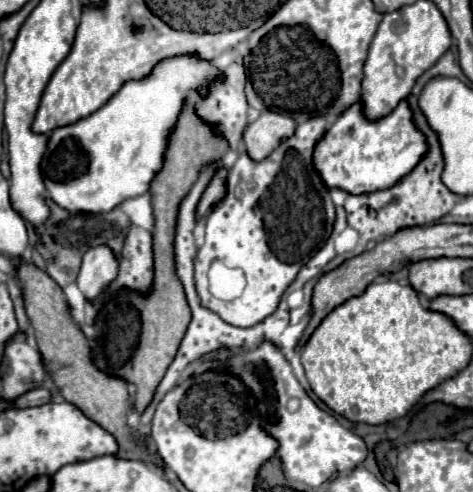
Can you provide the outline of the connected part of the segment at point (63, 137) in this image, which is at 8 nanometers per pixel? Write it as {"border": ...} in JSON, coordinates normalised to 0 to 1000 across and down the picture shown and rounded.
{"border":[[[383,110],[340,122],[307,159],[264,167],[243,195],[226,203],[209,224],[163,244],[159,252],[142,252],[121,260],[99,293],[99,309],[87,329],[91,366],[104,398],[146,431],[230,431],[252,419],[268,402],[298,398],[315,386],[319,366],[340,346],[345,313],[357,293],[357,276],[366,256],[374,252],[374,236],[387,224],[391,199],[404,187],[421,195],[438,195],[438,179],[446,179],[446,163],[463,163],[463,138],[455,138],[442,122],[421,118],[416,110]]]}

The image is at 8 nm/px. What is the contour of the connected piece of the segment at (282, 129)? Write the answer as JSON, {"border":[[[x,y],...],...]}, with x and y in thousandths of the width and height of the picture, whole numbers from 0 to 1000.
{"border":[[[556,228],[539,248],[531,248],[518,268],[518,301],[531,325],[564,321],[598,285],[615,280],[624,268],[624,248],[586,228]]]}

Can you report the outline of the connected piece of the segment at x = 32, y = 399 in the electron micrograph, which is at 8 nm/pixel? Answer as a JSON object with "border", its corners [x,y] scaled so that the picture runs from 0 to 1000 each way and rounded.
{"border":[[[87,785],[87,789],[66,793],[66,797],[49,801],[44,809],[36,809],[27,817],[27,825],[36,825],[36,829],[61,829],[61,825],[87,825],[87,821],[99,821],[99,817],[108,817],[108,793],[95,789],[95,785]]]}

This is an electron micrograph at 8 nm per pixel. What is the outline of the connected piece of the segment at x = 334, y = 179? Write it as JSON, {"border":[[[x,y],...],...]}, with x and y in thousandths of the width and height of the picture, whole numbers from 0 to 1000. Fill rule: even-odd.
{"border":[[[852,203],[827,232],[780,244],[755,207],[734,220],[666,297],[662,329],[696,382],[725,382],[742,394],[776,394],[835,378],[903,313],[903,280],[873,248],[873,228]]]}

